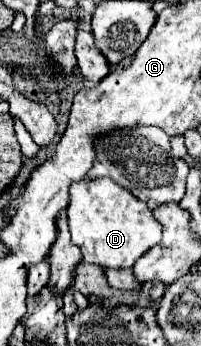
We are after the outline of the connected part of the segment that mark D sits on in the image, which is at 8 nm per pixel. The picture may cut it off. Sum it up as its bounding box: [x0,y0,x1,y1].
[68,179,160,267]

